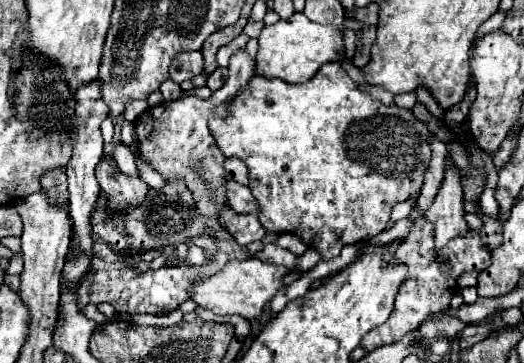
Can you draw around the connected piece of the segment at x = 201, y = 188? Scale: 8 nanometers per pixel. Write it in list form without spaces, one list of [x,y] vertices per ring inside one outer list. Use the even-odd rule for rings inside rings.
[[[238,50],[236,54],[232,54],[230,58],[230,64],[228,64],[228,70],[230,70],[230,76],[226,80],[226,84],[218,90],[218,92],[212,92],[212,96],[208,100],[200,100],[196,96],[182,96],[178,100],[172,100],[172,102],[164,102],[156,108],[150,108],[148,112],[144,112],[138,120],[136,120],[136,136],[138,136],[138,150],[142,154],[142,158],[146,162],[150,162],[154,166],[156,172],[162,174],[162,178],[176,178],[176,176],[182,176],[186,180],[186,186],[190,186],[190,192],[194,194],[194,200],[198,204],[198,210],[202,210],[206,216],[216,216],[220,218],[220,210],[224,208],[226,202],[226,172],[224,172],[224,158],[214,142],[214,138],[210,136],[210,130],[208,130],[208,118],[210,114],[214,114],[214,106],[220,106],[222,102],[230,100],[234,94],[238,94],[238,90],[246,88],[246,82],[254,76],[254,60],[248,56],[246,50]]]

